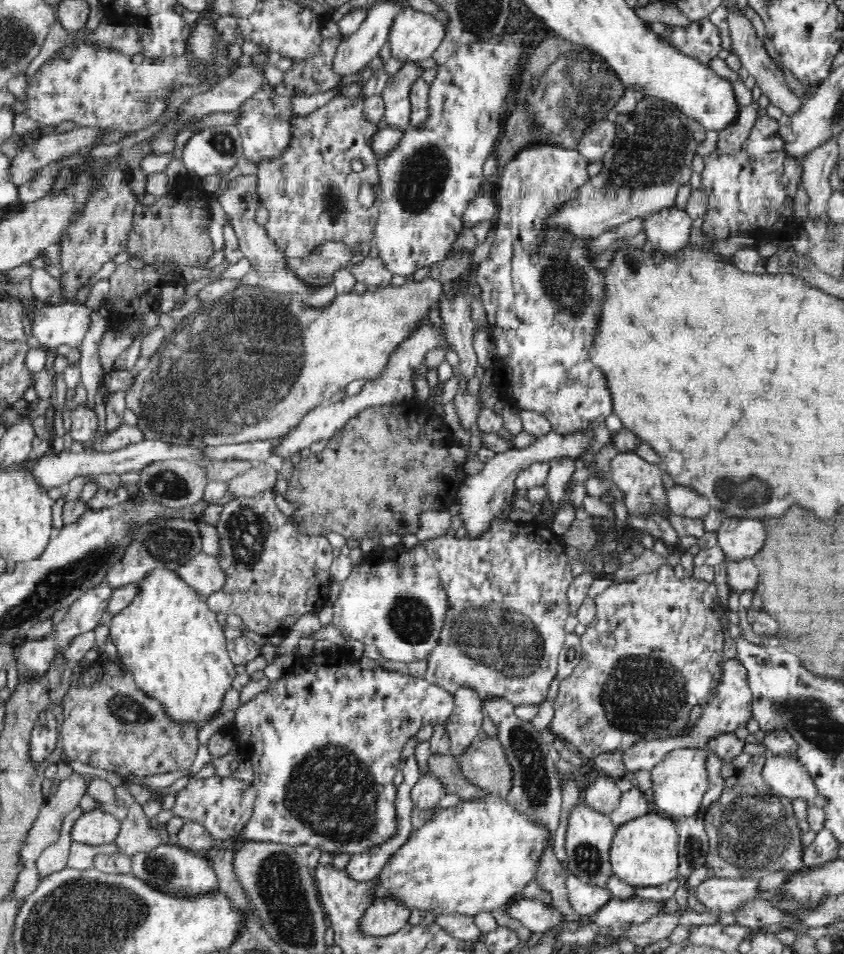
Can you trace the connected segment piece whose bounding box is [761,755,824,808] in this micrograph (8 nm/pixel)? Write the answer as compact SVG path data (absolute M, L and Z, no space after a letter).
M767 756L761 778L780 798L791 800L801 798L808 804L814 804L818 808L823 807L824 800L816 792L811 776L796 758Z

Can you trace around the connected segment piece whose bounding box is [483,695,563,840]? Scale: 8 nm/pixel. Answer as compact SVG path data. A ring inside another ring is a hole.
M506 697L483 698L483 711L489 716L497 728L498 739L502 741L506 758L515 770L514 786L508 792L506 798L516 809L524 811L533 819L540 819L552 829L552 840L559 823L561 811L561 785L557 776L557 766L550 757L548 750L551 744L542 740L542 734L536 730L530 721L520 720L515 715L515 706Z

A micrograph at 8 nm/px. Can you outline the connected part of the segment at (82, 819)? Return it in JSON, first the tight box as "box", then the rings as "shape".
{"box":[71,810,121,846],"shape":[[[101,810],[83,812],[73,824],[71,839],[90,846],[114,842],[121,827],[121,821],[114,815]]]}

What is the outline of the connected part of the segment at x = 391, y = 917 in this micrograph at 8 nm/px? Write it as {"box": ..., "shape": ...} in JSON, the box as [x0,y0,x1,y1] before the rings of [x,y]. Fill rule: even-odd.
{"box":[360,894,411,935],"shape":[[[392,894],[376,897],[360,920],[362,929],[375,935],[392,934],[404,929],[410,920],[411,910],[406,903]]]}

